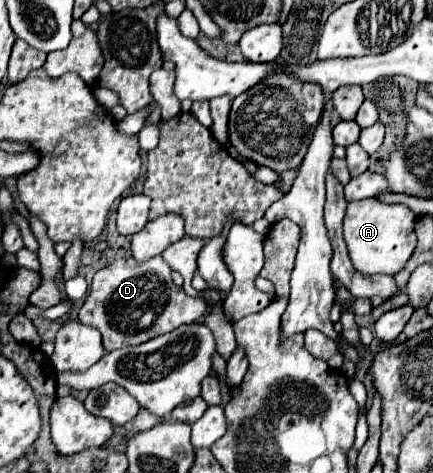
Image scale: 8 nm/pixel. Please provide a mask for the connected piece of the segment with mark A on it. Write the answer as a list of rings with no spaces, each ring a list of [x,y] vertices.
[[[375,196],[359,202],[349,202],[343,220],[343,234],[355,270],[361,274],[399,272],[411,258],[417,244],[413,224],[415,224],[415,214],[405,204],[385,204]]]

